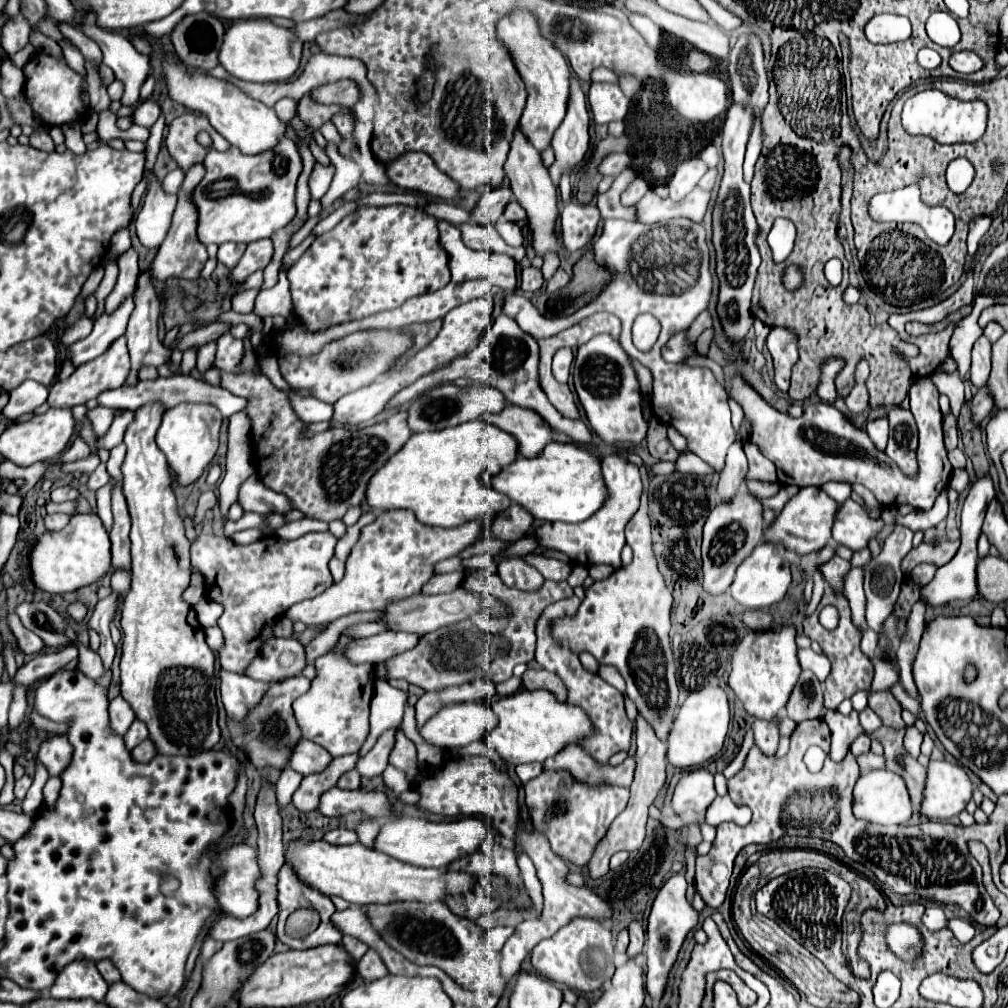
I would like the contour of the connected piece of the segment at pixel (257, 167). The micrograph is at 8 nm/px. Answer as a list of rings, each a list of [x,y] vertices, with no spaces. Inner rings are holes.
[[[200,132],[198,142],[209,152],[204,159],[206,175],[194,191],[194,203],[200,211],[198,237],[204,245],[226,241],[252,243],[264,237],[272,237],[296,215],[296,183],[302,173],[302,159],[296,145],[290,139],[280,139],[276,149],[262,151],[258,155],[244,155],[240,149],[216,151],[211,147],[211,138]]]

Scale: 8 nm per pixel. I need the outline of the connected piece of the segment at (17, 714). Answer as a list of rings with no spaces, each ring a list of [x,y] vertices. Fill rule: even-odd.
[[[22,685],[14,687],[14,695],[12,695],[12,703],[10,703],[10,719],[8,719],[8,729],[18,729],[24,721],[24,713],[26,713],[26,689]]]

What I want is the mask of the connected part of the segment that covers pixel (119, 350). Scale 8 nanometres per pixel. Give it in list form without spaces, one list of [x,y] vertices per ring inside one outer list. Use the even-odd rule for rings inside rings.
[[[122,335],[100,357],[80,365],[66,381],[54,383],[52,389],[50,389],[50,395],[48,395],[48,405],[50,407],[82,405],[90,399],[96,399],[102,391],[118,389],[124,383],[124,377],[128,377],[128,349],[126,349],[126,337]]]

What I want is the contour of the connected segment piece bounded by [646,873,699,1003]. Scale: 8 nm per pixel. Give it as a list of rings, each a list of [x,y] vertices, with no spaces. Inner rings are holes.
[[[678,873],[670,877],[664,887],[658,891],[652,911],[648,917],[648,941],[646,941],[646,957],[648,957],[648,969],[646,969],[646,989],[654,1003],[660,1001],[664,993],[664,985],[668,979],[668,973],[676,961],[676,955],[688,935],[688,931],[697,925],[699,912],[690,905],[686,899],[687,882],[683,874]]]

